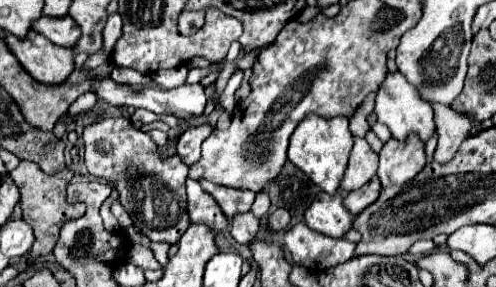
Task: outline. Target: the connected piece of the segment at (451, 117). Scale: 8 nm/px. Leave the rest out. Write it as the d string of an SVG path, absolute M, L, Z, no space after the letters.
M433 103L433 111L435 111L435 125L439 131L439 143L433 153L433 159L437 163L447 163L467 137L471 121L467 115L461 115L441 103Z

